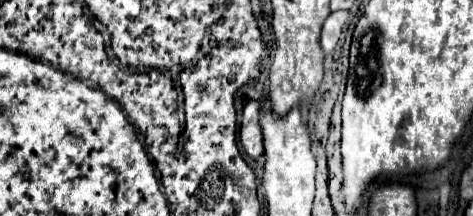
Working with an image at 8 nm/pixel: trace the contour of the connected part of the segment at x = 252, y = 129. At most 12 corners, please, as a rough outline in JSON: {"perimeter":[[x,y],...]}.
{"perimeter":[[248,102],[240,144],[252,160],[264,152],[258,102]]}

